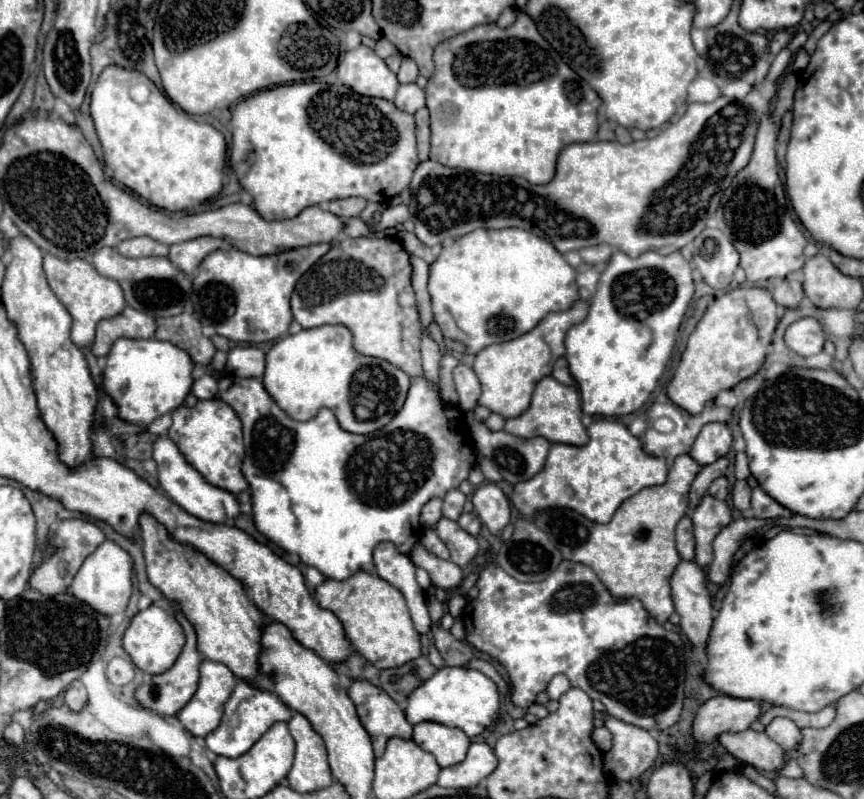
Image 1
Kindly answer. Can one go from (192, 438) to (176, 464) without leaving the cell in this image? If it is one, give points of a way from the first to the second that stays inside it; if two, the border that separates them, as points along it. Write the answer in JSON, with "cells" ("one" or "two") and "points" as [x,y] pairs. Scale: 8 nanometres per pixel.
{"cells":"two","points":[[167,435],[176,443],[176,447],[184,454],[186,461],[210,485],[225,489],[236,496]]}

